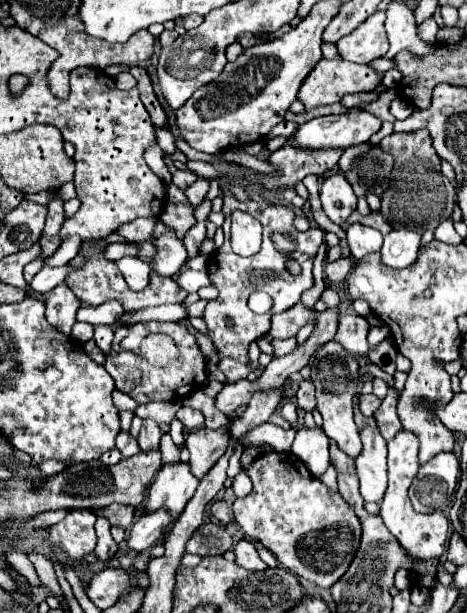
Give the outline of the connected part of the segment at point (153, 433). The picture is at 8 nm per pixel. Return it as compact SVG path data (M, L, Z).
M145 420L141 434L137 438L141 452L151 452L151 450L159 450L159 440L161 440L161 430L157 426L157 422L153 420Z

